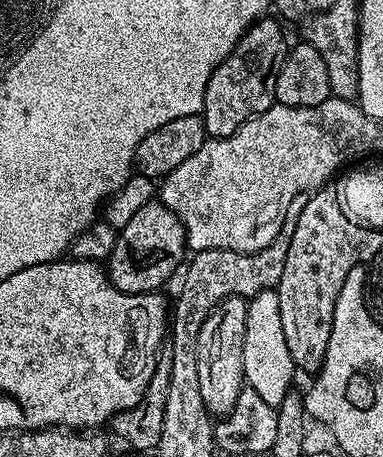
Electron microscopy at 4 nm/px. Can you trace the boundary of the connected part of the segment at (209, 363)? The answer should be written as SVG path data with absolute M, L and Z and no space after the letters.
M232 295L217 303L210 317L202 321L202 329L198 333L198 385L202 388L202 401L208 414L213 417L223 417L232 411L246 386L242 349L247 312L248 299Z

